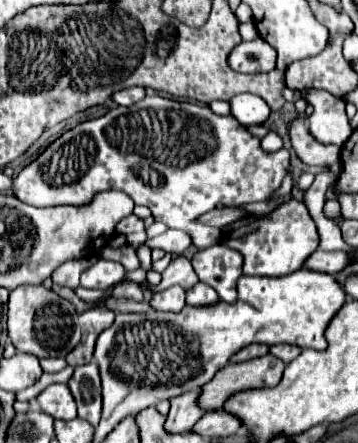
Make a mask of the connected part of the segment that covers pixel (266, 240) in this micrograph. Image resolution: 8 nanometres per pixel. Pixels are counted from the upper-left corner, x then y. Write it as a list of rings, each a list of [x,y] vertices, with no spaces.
[[[291,199],[261,221],[253,221],[249,227],[227,233],[227,245],[243,255],[244,275],[283,277],[303,267],[309,255],[319,247],[319,235],[307,207],[301,201]]]

